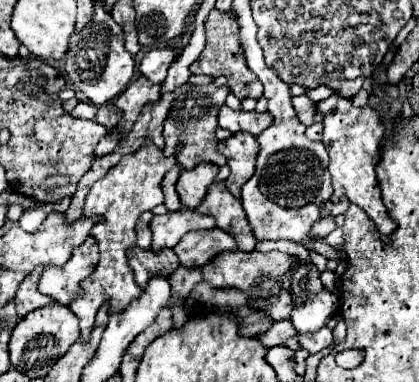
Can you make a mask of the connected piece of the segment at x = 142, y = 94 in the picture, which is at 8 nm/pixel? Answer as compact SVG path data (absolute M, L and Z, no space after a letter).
M138 75L138 77L120 93L120 97L118 97L116 103L114 103L114 105L124 113L122 119L120 119L120 123L118 123L120 131L126 135L126 133L132 129L132 125L134 125L136 117L140 115L142 107L144 107L146 103L158 101L160 95L162 95L162 83L154 83L154 85L152 85L150 79L146 79L144 75Z

